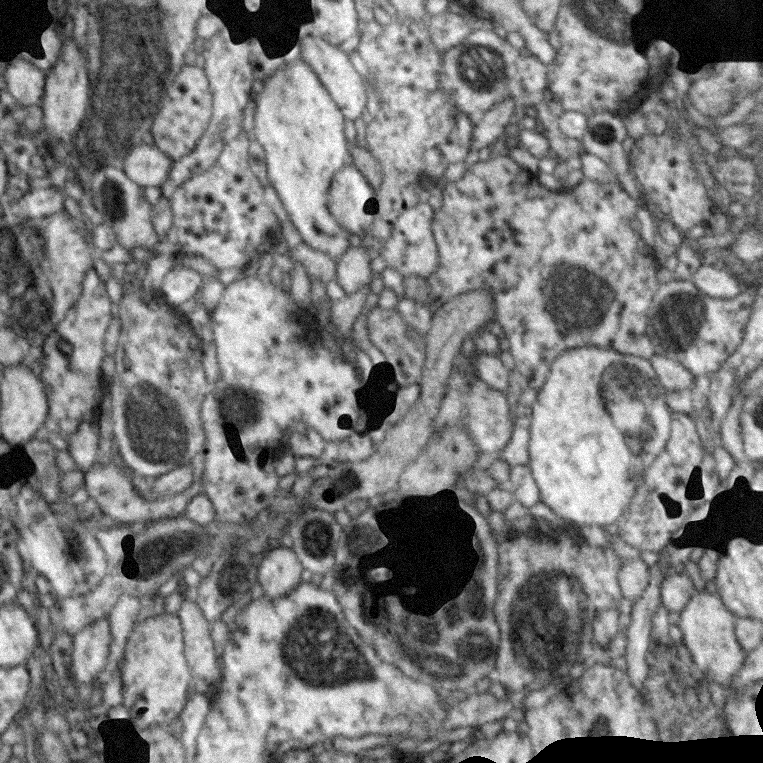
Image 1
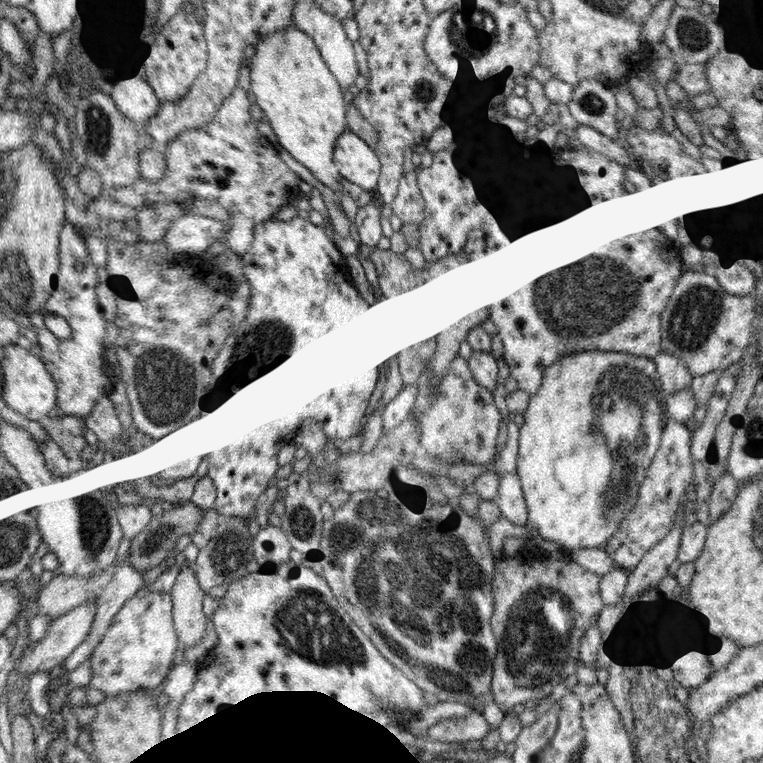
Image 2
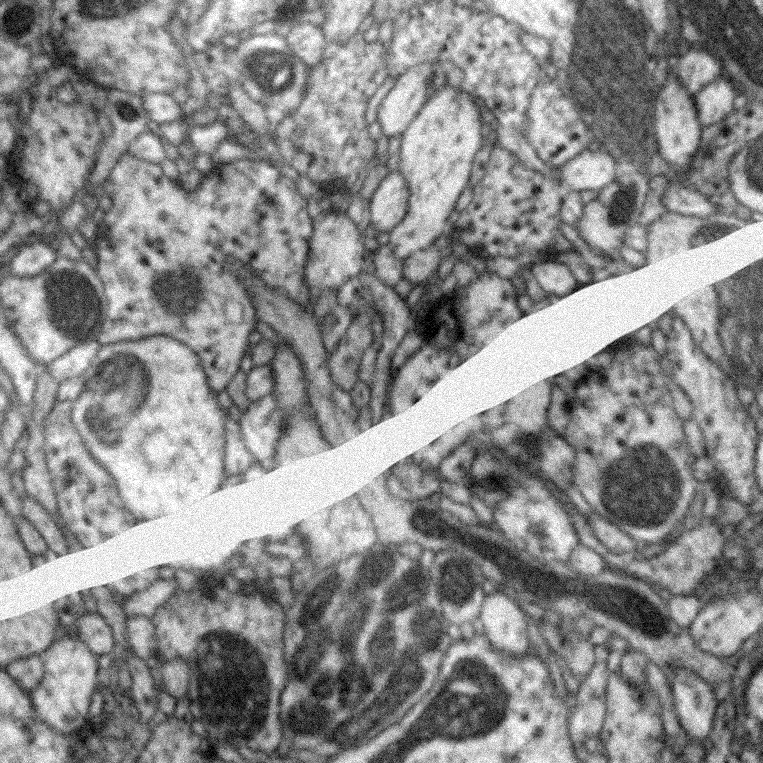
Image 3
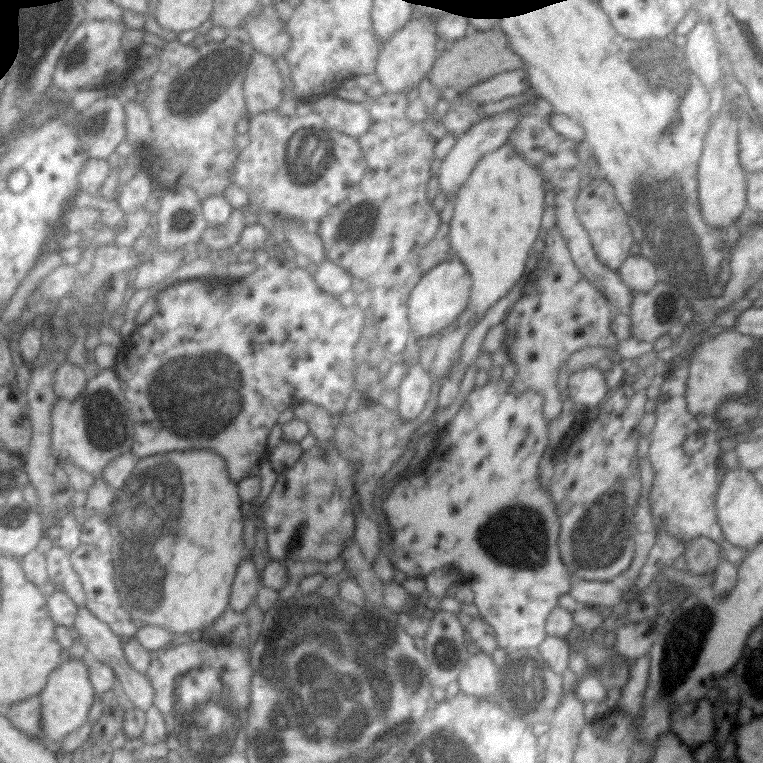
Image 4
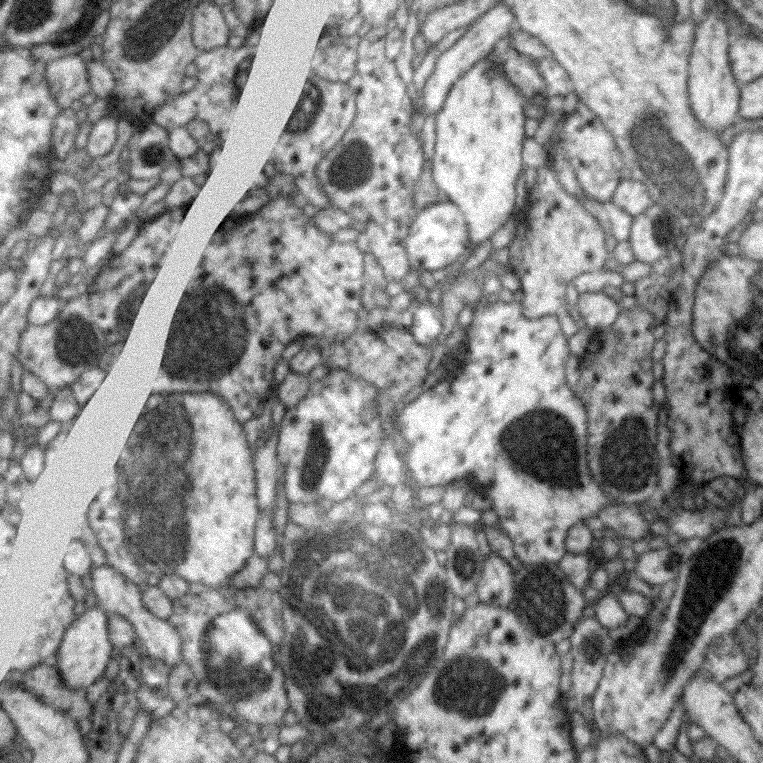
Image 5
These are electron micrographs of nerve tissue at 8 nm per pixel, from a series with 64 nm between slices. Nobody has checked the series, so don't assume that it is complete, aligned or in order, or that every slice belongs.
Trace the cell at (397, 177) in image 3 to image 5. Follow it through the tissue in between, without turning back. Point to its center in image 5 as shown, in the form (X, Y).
(442, 234)

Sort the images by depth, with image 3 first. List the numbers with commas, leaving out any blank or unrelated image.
3, 1, 2, 4, 5

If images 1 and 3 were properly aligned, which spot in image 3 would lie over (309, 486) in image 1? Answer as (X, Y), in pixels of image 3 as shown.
(458, 519)

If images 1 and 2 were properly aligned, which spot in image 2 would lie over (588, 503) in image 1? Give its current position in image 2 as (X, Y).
(575, 518)

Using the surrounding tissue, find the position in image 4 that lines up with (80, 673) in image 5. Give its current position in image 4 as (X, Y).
(68, 715)

